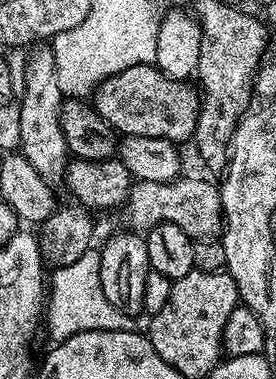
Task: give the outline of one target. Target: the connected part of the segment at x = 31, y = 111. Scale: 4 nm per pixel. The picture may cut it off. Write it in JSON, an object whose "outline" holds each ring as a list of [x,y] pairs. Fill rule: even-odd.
{"outline":[[[47,43],[36,44],[27,53],[23,92],[18,98],[21,111],[21,139],[18,152],[22,153],[25,159],[29,159],[29,163],[33,163],[33,171],[37,171],[43,182],[52,187],[58,186],[58,181],[60,184],[64,180],[69,160],[65,135],[59,122],[64,100],[61,87],[57,87],[57,63],[51,46]]]}

